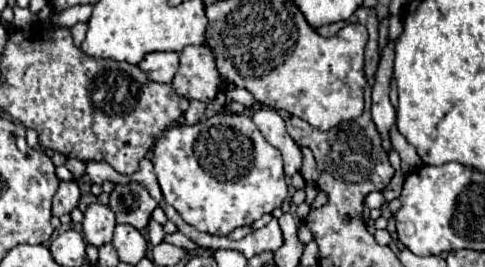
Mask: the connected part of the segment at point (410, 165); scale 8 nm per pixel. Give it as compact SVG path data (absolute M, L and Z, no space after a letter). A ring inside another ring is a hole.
M392 127L390 131L390 138L392 138L392 146L394 150L400 154L400 160L402 160L402 170L404 172L414 172L418 170L422 164L422 158L418 156L418 152L414 150L414 146L410 146L406 142L406 138L398 132L397 127Z

